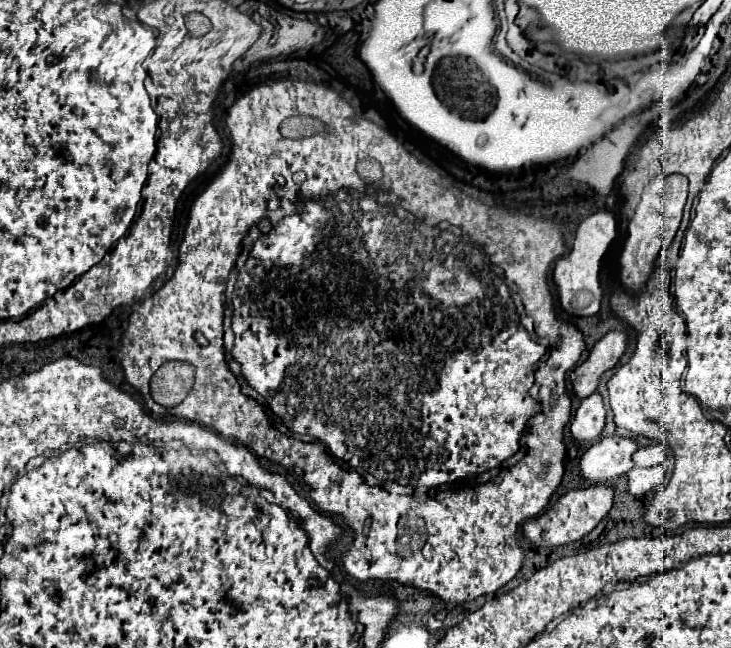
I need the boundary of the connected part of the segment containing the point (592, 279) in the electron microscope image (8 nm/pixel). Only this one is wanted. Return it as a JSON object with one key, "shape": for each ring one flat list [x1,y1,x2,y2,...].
{"shape":[[595,212,579,224,571,252,561,256,553,270,553,280,555,280,557,292,559,292,559,304,567,314,593,316,599,312,601,298,603,298,603,288,599,282,601,280,599,278,601,258,605,256,605,252,607,252,609,244,615,240,615,236,617,236,615,216,609,212]]}

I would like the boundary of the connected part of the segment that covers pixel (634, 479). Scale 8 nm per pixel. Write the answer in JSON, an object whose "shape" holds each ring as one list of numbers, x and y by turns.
{"shape":[[651,466,651,468,633,468,629,472,629,492,633,496,643,496,655,490,665,480,665,466]]}

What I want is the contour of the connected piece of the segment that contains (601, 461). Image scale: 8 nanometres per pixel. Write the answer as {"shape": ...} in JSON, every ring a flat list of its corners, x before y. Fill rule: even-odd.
{"shape":[[603,436,581,458,581,474,589,482,607,482,627,474,635,464,631,456,637,442,621,436]]}

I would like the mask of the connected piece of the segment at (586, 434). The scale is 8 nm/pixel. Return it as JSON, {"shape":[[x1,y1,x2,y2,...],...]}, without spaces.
{"shape":[[599,392,587,396,575,412,571,422,571,434,575,440,593,440,605,426,605,406]]}

